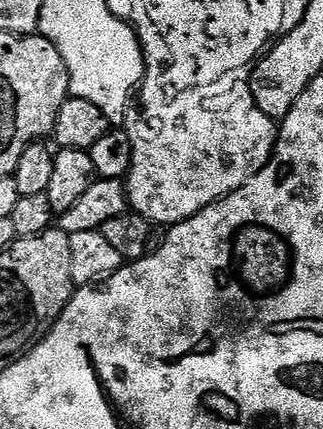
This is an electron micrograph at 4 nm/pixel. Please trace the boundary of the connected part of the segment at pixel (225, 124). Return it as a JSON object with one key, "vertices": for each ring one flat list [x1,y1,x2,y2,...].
{"vertices":[[242,78,239,81,234,80,233,83,235,83,233,93,229,97,225,97,225,93,223,93,223,99,219,99,217,109,211,109,211,101,207,101,205,107,199,105,197,111,193,111,191,115,185,117,187,123,185,121,177,123,185,129,179,133,189,135,189,143,175,141,175,145,173,145,171,137,159,141,159,123,149,119,149,115,141,117,141,125,125,125,133,148,133,162,127,178,127,192,132,212,147,218,148,221,152,221,158,226,178,225,179,222,189,220,199,211,203,211,209,205,220,201,228,193,242,189,260,171,263,158,268,159,273,156,279,136,279,129,274,118,266,115,255,103,253,87,248,80]]}

